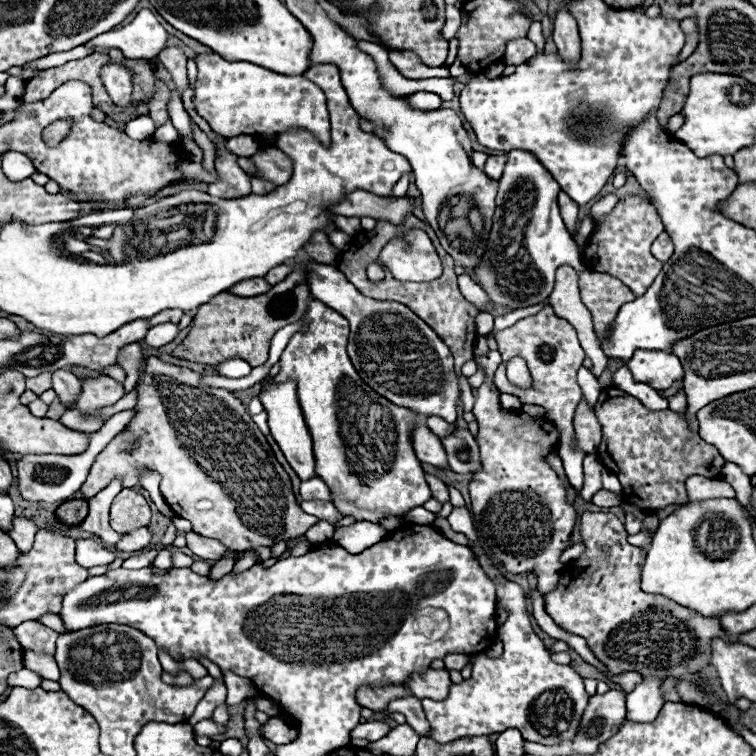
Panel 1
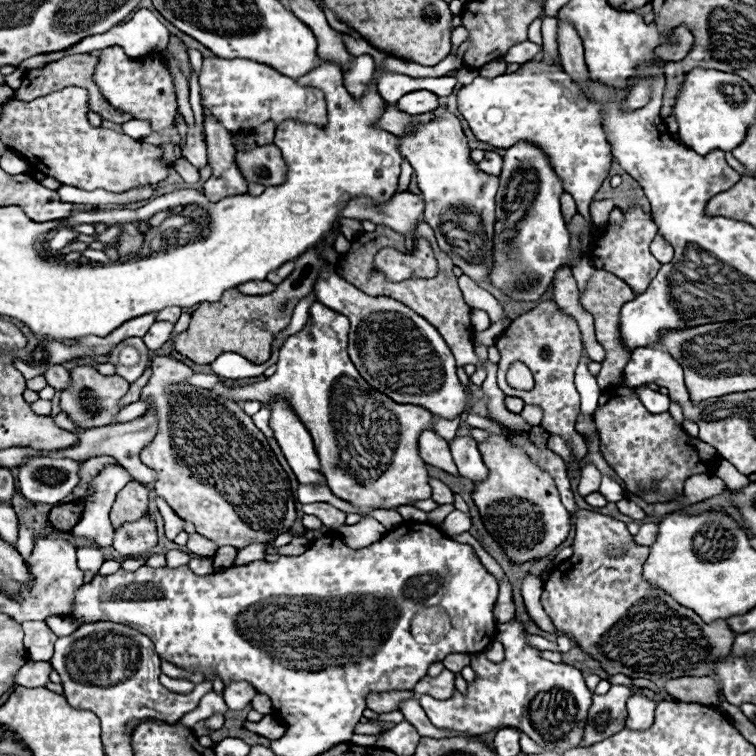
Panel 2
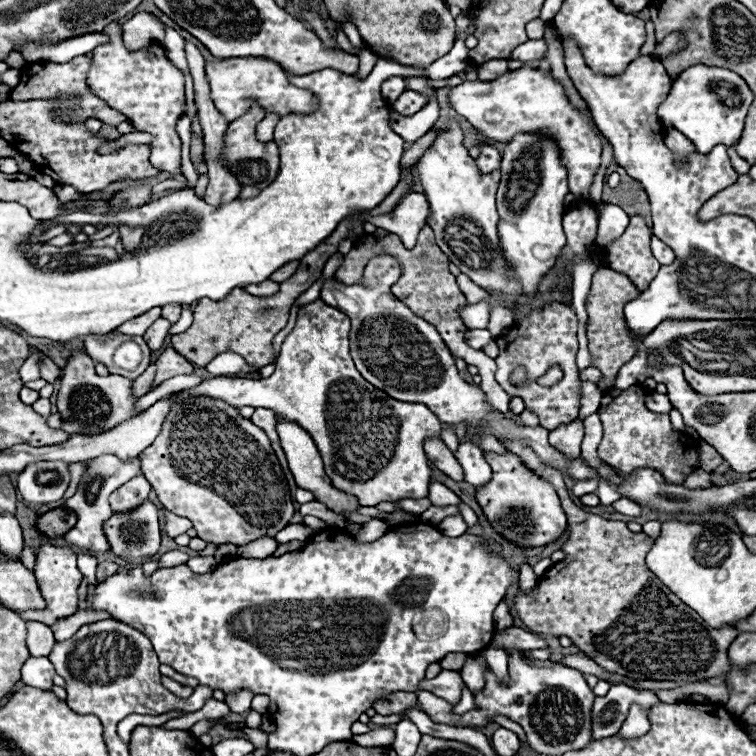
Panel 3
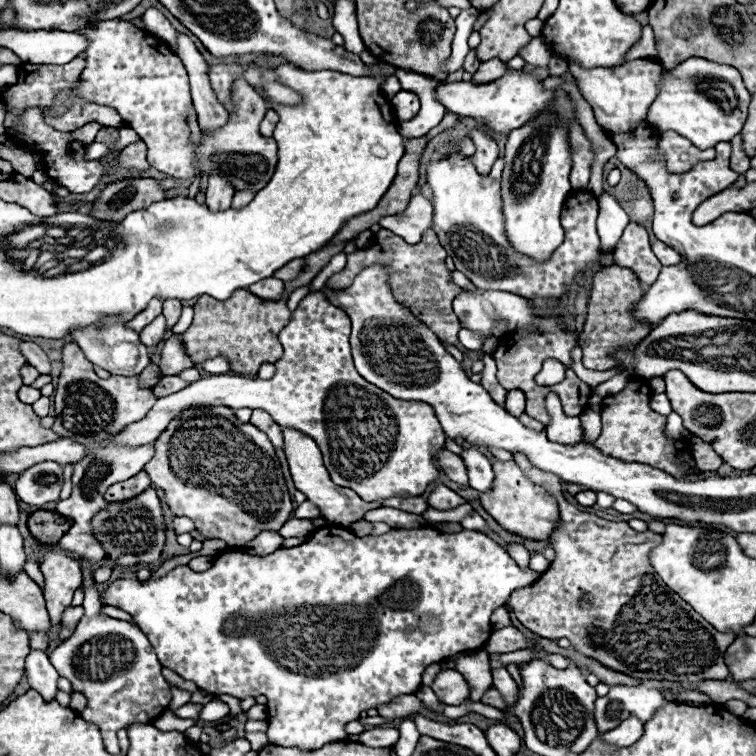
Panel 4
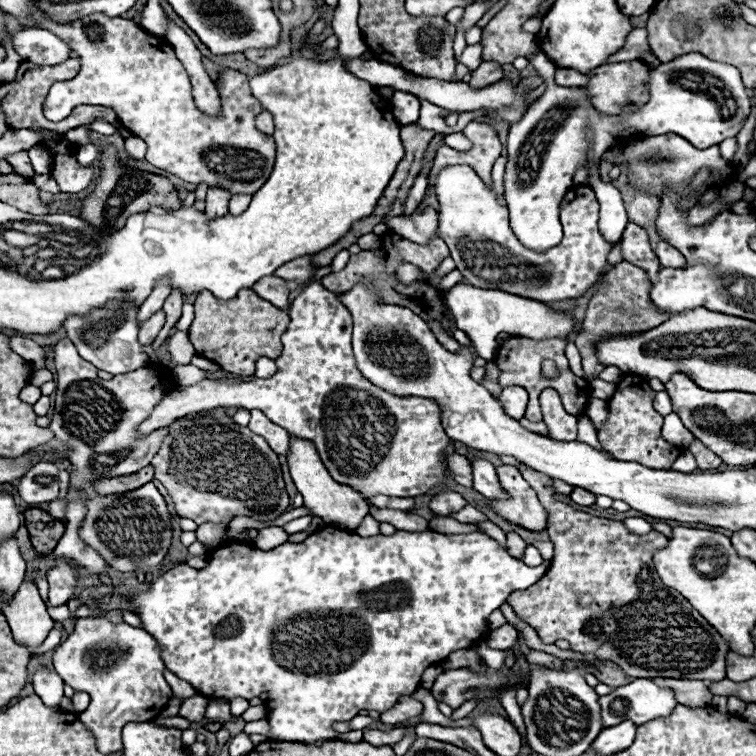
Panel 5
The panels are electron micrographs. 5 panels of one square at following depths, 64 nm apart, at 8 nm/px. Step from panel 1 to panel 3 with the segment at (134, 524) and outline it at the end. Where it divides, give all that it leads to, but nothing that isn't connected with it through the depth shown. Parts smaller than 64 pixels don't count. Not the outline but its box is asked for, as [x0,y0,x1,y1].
[110,474,152,512]

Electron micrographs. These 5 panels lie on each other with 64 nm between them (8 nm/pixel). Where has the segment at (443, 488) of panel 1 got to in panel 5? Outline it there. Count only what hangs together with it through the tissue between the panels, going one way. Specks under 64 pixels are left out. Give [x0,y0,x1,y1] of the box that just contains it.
[430,490,466,516]

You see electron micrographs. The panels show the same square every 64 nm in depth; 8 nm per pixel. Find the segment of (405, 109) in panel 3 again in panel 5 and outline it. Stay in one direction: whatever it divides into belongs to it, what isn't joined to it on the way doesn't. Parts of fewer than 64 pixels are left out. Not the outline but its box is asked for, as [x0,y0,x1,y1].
[392,92,420,124]

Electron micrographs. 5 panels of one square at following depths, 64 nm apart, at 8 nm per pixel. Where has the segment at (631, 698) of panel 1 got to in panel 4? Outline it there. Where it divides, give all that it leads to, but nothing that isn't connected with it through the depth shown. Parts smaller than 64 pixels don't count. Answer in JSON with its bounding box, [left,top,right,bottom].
[600,716,644,748]

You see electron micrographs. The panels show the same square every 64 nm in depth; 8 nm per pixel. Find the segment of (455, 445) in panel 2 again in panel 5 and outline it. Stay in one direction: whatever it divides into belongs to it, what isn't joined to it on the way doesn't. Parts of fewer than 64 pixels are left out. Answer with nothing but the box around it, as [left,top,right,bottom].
[472,458,508,500]

